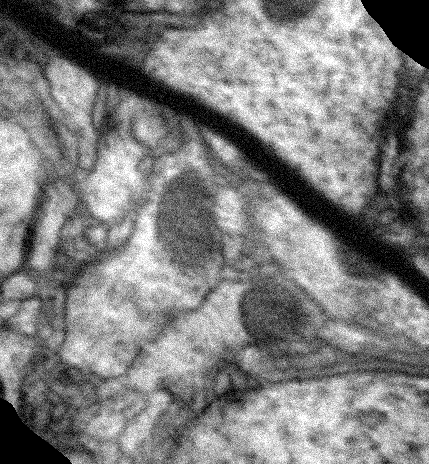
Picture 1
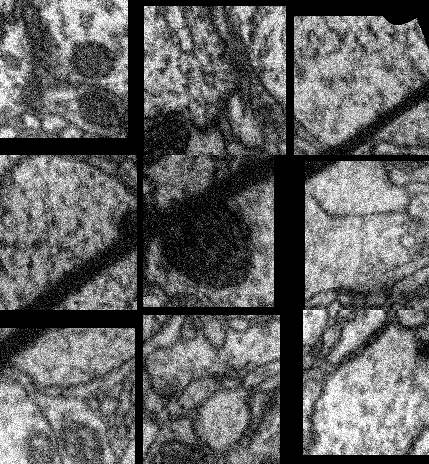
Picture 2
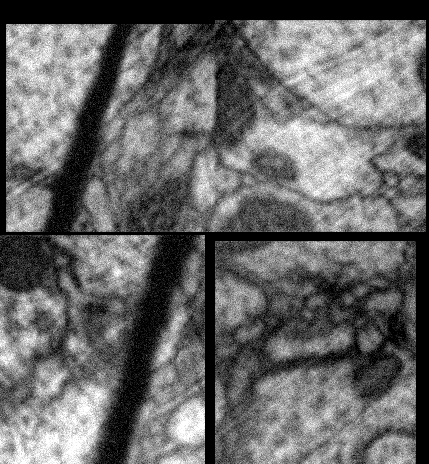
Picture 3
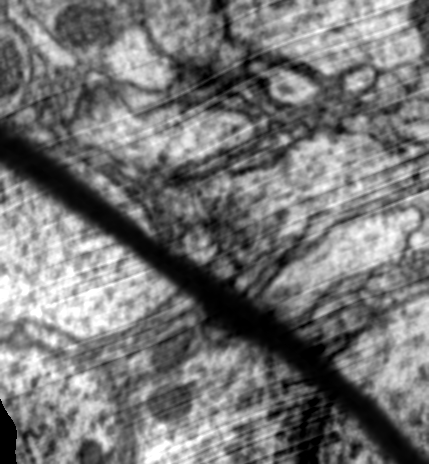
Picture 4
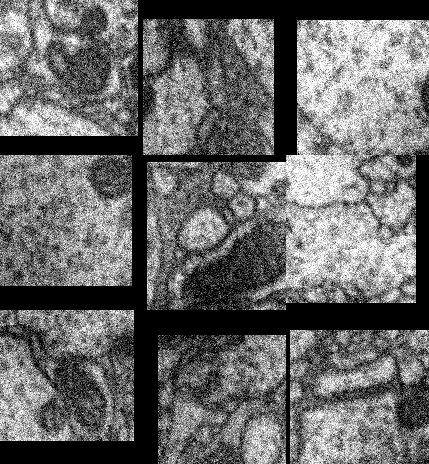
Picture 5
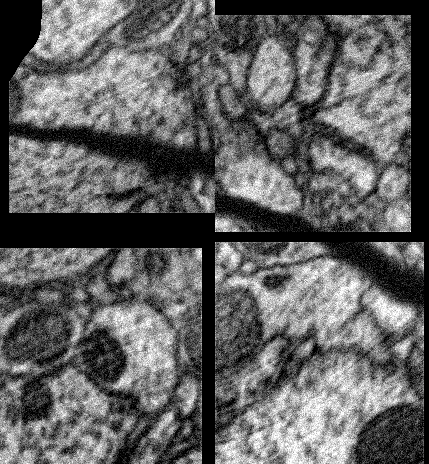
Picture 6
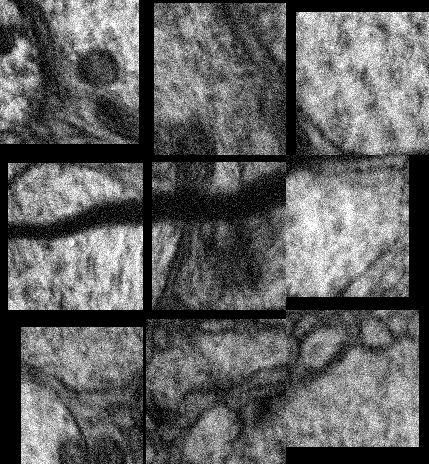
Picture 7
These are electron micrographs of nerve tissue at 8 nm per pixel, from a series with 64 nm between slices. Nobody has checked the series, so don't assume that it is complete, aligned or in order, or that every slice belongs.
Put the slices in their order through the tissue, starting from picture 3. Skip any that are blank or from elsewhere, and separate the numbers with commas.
3, 5, 6, 1, 2, 7, 4

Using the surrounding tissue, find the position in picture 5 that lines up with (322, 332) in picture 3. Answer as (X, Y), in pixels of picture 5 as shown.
(366, 364)

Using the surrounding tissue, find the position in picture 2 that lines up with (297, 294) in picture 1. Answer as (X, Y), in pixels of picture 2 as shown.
(221, 155)

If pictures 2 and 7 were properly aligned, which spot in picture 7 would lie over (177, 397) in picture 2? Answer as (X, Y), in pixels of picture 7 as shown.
(169, 417)

